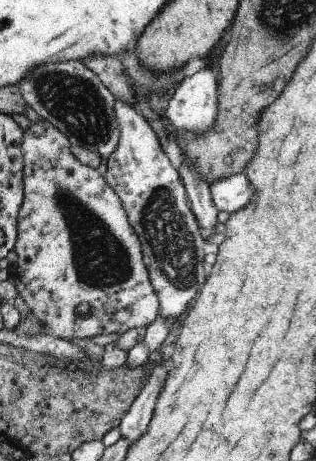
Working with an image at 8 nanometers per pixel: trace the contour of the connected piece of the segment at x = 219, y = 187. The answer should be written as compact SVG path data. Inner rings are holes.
M229 175L208 185L213 205L217 211L235 213L239 211L251 197L251 185L245 175Z

